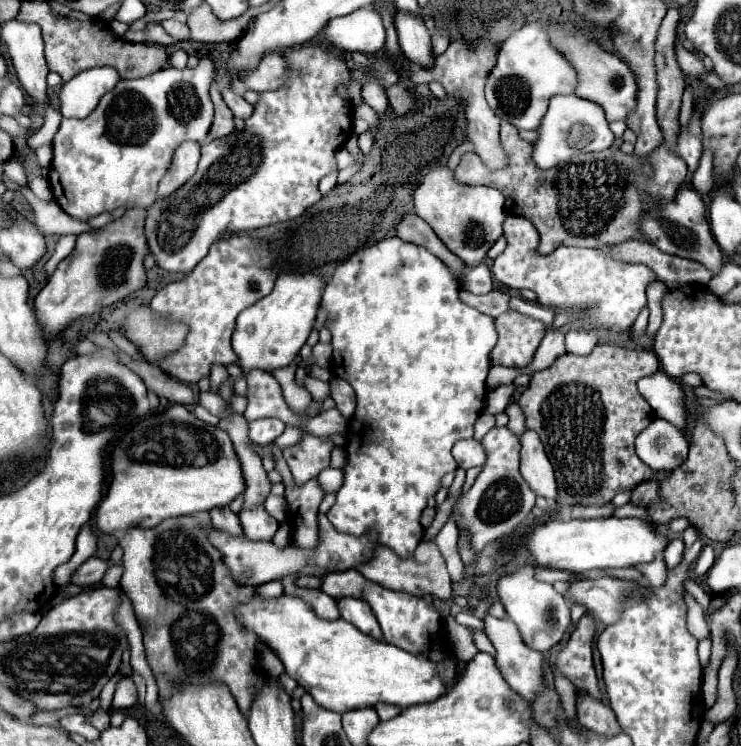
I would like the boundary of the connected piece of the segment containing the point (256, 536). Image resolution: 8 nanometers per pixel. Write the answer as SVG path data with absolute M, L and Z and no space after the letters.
M261 505L253 509L243 509L239 513L239 519L243 525L245 537L253 541L271 541L279 527L279 523L271 515L267 517L267 511Z

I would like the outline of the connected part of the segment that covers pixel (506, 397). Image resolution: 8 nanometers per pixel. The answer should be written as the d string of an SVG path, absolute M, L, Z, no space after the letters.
M509 383L509 385L501 385L497 389L491 389L487 393L487 407L485 407L485 411L491 413L491 415L503 413L515 391L517 391L517 385L515 383Z

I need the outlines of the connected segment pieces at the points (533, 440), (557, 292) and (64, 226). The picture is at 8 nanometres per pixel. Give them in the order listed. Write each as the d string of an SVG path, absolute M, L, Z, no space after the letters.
M525 431L521 437L521 475L527 485L545 499L557 497L557 481L553 465L549 463L541 441L537 439L535 431Z
M507 215L503 233L507 237L507 249L495 259L493 277L507 287L535 291L541 305L557 311L573 309L573 321L579 321L583 327L621 333L631 329L639 311L647 307L647 285L657 281L657 275L647 265L621 263L605 257L599 249L579 247L559 247L547 257L539 255L535 251L537 231L533 223L517 215Z
M31 191L29 195L25 195L27 203L31 205L33 209L33 225L45 235L67 235L67 233L79 233L89 232L89 225L67 215L55 201L51 203L45 203L45 201L39 201Z

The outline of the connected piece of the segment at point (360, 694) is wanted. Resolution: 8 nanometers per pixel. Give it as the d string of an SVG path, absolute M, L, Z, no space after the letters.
M255 595L237 609L237 619L281 657L285 673L291 679L309 691L321 707L337 713L375 707L377 703L409 707L437 701L455 687L467 665L457 659L437 663L425 655L403 651L361 633L345 619L319 619L309 611L307 603L297 597L281 595L279 599L265 601Z

